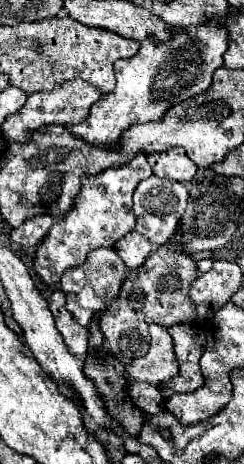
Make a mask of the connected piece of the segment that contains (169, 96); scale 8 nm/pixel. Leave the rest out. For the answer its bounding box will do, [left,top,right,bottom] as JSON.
[65,26,227,150]

